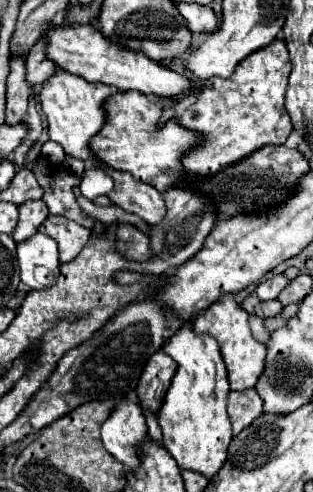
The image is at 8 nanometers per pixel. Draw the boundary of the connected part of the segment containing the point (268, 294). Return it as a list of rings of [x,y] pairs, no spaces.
[[[274,275],[274,277],[258,283],[258,287],[256,287],[256,297],[260,297],[260,301],[276,299],[286,285],[288,285],[288,279],[286,279],[284,275]]]

